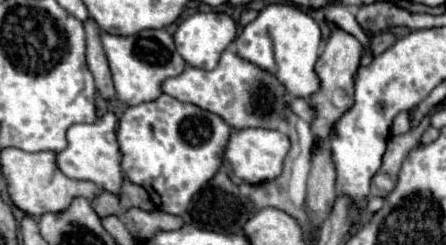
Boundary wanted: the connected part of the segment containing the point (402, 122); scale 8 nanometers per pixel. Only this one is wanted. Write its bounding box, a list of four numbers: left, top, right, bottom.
[391,111,409,135]

